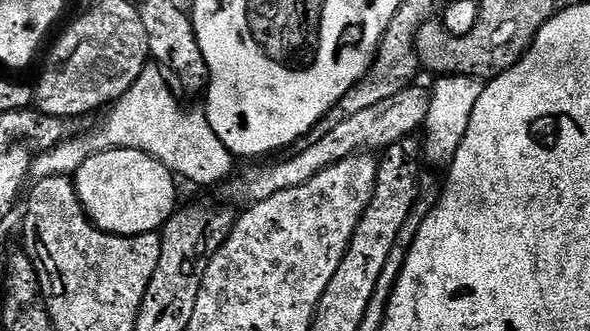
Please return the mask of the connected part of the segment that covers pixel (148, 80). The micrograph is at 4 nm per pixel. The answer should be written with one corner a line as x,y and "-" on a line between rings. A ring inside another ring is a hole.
147,65
131,88
115,99
113,105
106,111
108,114
104,116
100,126
93,127
88,134
83,134
80,138
68,137
61,145
51,150
38,151
37,157
31,164
31,178
38,180
49,176
71,176
81,168
81,164
85,164
85,160
89,160
89,156
106,150
136,150
161,160
161,164
165,164
165,168
169,168
172,174
180,179
188,178
195,186
218,187
232,175
231,169
234,168
236,159
231,150
225,148
225,144
219,139
219,134
213,132
210,117
204,111
203,114
199,110
187,111
179,103
178,97
180,98
180,95
173,89
164,71
158,65

